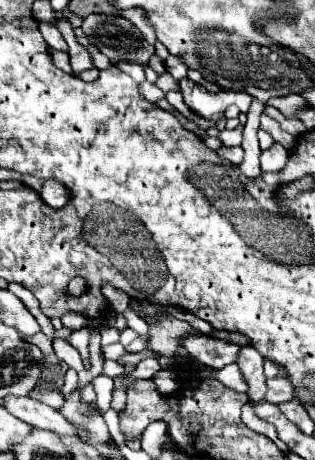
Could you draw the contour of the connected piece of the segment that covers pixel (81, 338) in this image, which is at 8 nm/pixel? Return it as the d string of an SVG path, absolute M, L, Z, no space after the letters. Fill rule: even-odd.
M90 328L76 330L76 332L72 332L72 334L66 338L66 342L80 352L80 356L82 356L82 360L84 360L86 366L88 366L88 340L90 340Z

